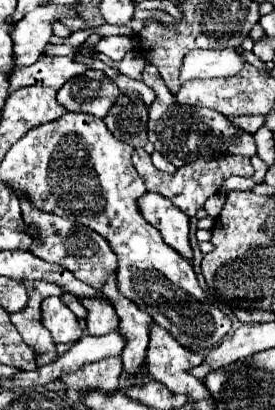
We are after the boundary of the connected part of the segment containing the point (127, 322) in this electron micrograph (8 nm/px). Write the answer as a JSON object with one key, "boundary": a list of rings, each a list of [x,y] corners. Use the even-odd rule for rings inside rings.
{"boundary":[[[115,275],[107,279],[107,283],[103,285],[103,293],[111,299],[111,303],[121,319],[119,331],[127,337],[127,349],[123,349],[123,353],[121,353],[123,367],[127,373],[137,373],[145,359],[153,319],[149,313],[143,313],[135,303],[131,303],[127,297],[123,297],[119,293]]]}

